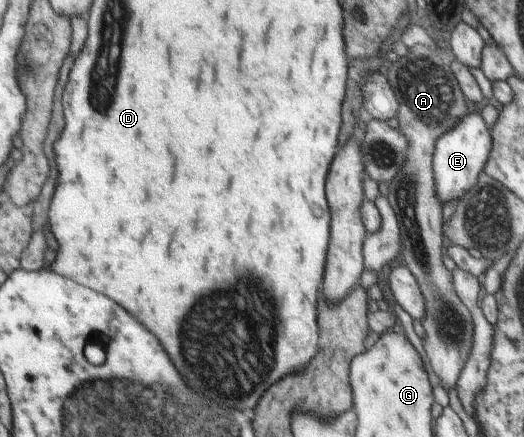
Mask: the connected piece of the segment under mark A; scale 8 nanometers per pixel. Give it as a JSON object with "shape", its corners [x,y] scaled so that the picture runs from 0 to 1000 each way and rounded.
{"shape":[[[802,101],[779,105],[773,128],[761,128],[742,146],[739,188],[760,233],[752,270],[777,334],[761,389],[742,410],[737,451],[763,531],[761,597],[781,611],[809,680],[809,725],[802,732],[811,760],[805,792],[836,881],[855,895],[870,883],[878,847],[895,815],[903,753],[897,714],[868,673],[863,627],[842,602],[847,574],[842,561],[842,469],[828,428],[824,352],[834,314],[893,259],[889,224],[859,162],[857,142]]]}

